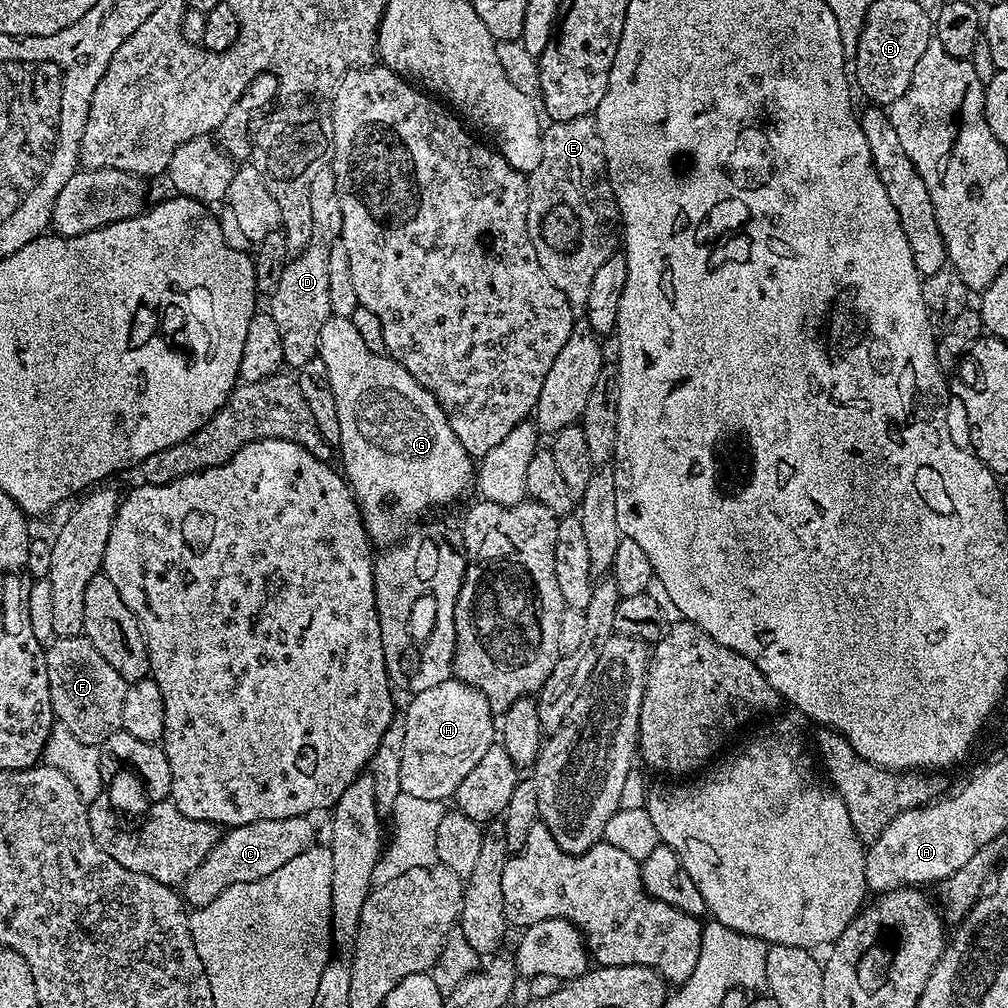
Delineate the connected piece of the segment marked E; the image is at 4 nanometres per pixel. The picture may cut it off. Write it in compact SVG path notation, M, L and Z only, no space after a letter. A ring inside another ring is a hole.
M595 115L579 116L569 120L557 120L549 123L543 129L544 141L542 142L542 162L538 162L536 169L528 176L528 237L538 254L538 262L542 270L546 270L546 278L566 294L566 298L574 306L583 306L590 294L590 282L594 282L594 273L606 262L606 258L617 255L618 252L618 221L620 211L616 209L616 199L612 193L612 184L608 181L608 167L602 150L602 138L598 134Z

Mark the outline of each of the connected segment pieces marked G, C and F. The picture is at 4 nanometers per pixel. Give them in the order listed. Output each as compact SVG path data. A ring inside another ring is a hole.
M331 316L322 326L322 338L320 339L320 351L318 355L322 362L326 362L326 371L330 374L330 390L334 390L334 402L338 406L338 430L340 431L340 442L338 451L340 451L340 460L344 463L342 467L343 475L346 477L348 485L352 488L352 495L355 496L357 504L360 506L360 515L364 517L364 528L368 532L369 541L373 545L395 546L401 543L405 535L404 527L411 520L419 521L423 512L428 512L431 508L440 508L443 504L452 504L464 491L474 484L474 457L466 450L458 438L458 434L452 429L452 422L444 407L436 400L436 396L430 390L426 390L418 381L409 374L400 361L393 360L391 356L385 353L375 353L362 342L362 337L354 328L354 322L346 318Z
M307 816L294 818L274 818L259 820L249 824L237 824L229 827L221 835L219 842L206 854L198 870L191 872L182 885L182 899L185 905L192 908L206 906L206 902L214 902L222 890L242 882L254 882L258 878L266 878L266 874L274 874L278 866L286 866L290 858L313 847L316 832L312 829L313 821Z
M81 634L53 639L52 643L47 645L44 657L52 715L59 723L64 724L80 742L97 746L103 745L104 740L110 738L110 734L121 731L122 705L126 702L129 681L124 680L122 674L118 674L118 670L114 670L114 666L110 666L110 662L102 658L102 654L98 654L98 650L88 641L87 636Z

